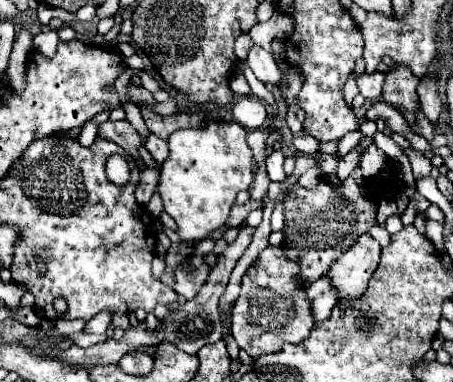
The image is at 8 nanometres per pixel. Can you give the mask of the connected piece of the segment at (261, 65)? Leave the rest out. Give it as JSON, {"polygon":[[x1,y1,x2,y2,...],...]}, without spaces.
{"polygon":[[254,45,254,47,250,49,250,53,248,53,246,63,248,63,248,67,254,71,256,79,262,81,264,85,274,85,274,87,276,87,276,85,280,83,280,79,282,79,280,69,278,69,278,65,276,65,272,53,264,51,262,47]]}

